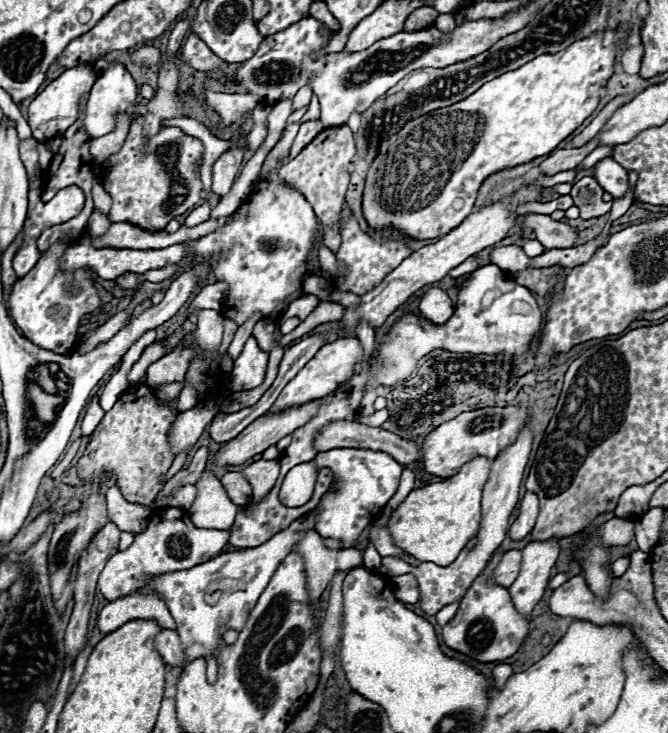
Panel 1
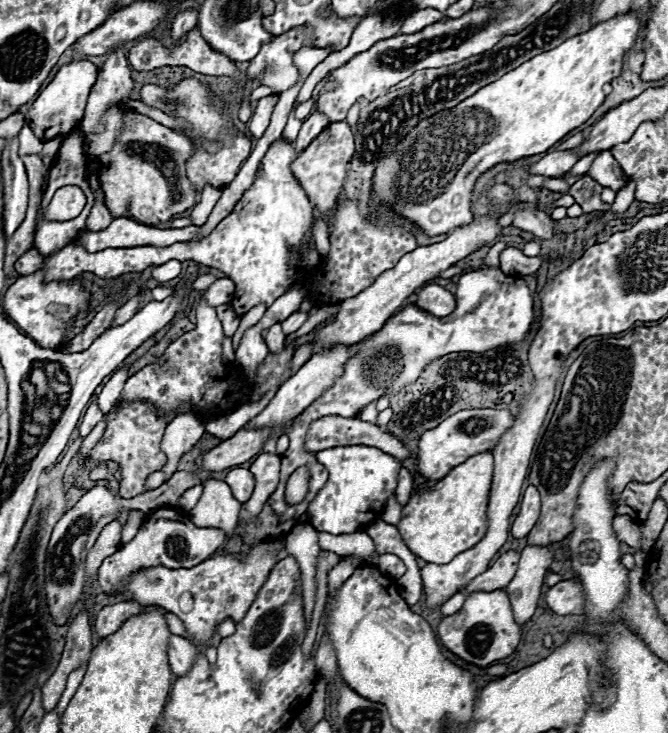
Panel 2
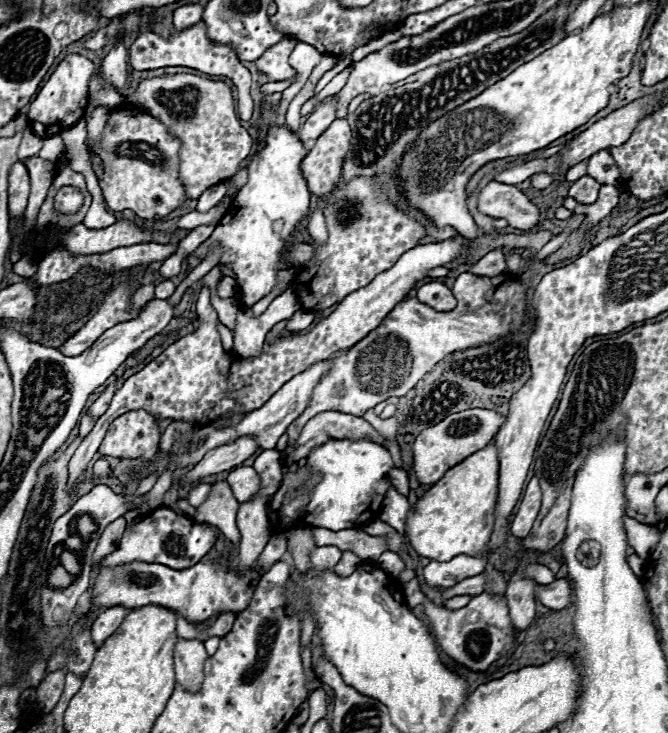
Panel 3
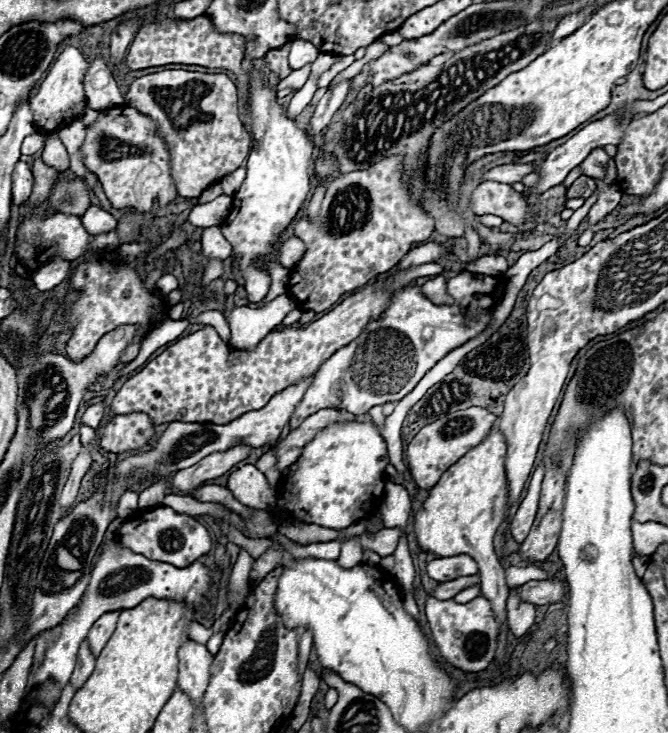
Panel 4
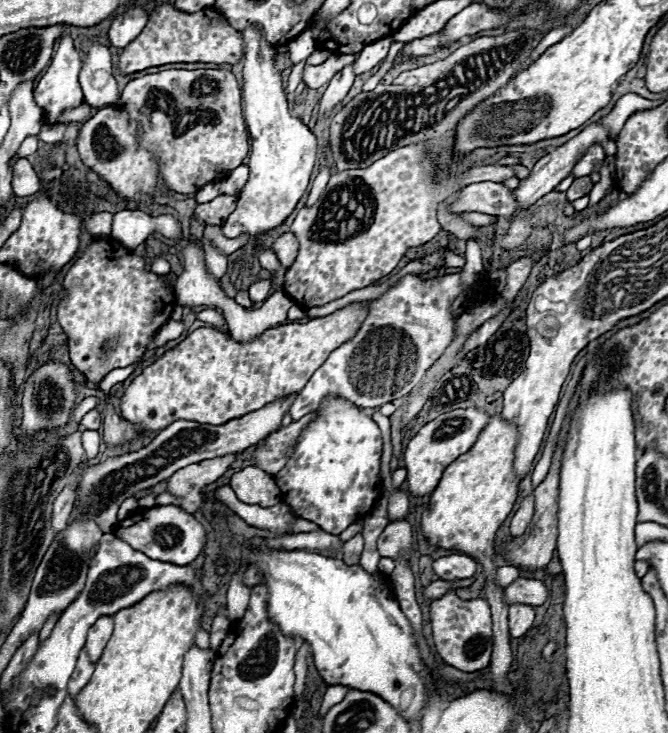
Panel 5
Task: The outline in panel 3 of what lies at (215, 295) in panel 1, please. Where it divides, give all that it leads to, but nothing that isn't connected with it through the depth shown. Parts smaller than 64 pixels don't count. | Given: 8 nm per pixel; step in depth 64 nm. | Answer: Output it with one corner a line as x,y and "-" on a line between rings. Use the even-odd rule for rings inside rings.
222,278
216,286
216,296
218,298
232,298
236,292
236,280
234,278

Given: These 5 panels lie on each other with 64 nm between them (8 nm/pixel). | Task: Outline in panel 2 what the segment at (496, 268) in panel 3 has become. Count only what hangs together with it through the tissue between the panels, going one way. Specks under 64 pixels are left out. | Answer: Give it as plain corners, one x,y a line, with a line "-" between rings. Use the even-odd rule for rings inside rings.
496,242
496,244
490,248
490,252
488,252
486,260
484,260
484,268
488,268
488,266
498,266
498,254
500,254
506,246
508,246
506,242

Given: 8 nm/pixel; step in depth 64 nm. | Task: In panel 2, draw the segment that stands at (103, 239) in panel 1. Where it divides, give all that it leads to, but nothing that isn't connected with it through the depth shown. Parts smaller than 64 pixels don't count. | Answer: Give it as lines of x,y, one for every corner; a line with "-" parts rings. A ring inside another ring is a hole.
116,218
112,224
102,230
102,232
90,232
82,230
72,244
82,244
88,248
88,252
100,252
104,248
134,248
134,246
144,246
152,244
158,248
164,248
174,242
186,242
192,240
200,232
200,226
184,226
184,228
168,228
168,230
158,230
152,226
138,224
130,218

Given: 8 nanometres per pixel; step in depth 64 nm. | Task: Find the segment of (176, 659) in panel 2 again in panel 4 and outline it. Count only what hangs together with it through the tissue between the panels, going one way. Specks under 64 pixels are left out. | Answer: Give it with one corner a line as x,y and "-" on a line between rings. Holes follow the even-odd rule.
188,640
178,650
178,688
200,702
210,678
212,654
204,644

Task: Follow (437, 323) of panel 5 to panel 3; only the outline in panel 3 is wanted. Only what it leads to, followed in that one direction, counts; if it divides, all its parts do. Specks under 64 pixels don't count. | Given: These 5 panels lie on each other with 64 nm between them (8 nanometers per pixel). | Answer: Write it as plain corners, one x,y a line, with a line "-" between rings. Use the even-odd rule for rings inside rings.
464,272
456,278
452,292
458,300
458,306
452,312
436,312
434,308
418,302
418,298
408,296
384,318
376,330
370,332
370,336
362,338
348,352
336,356
330,374
314,388
308,408
288,426
286,434
290,440
286,452
290,454
296,450
294,442
298,440
300,430
312,416
316,416
316,412
334,410
362,416
366,410
388,398
404,396
444,356
456,350
492,344
520,330
528,320
526,288
520,280
514,280
508,274
476,276

